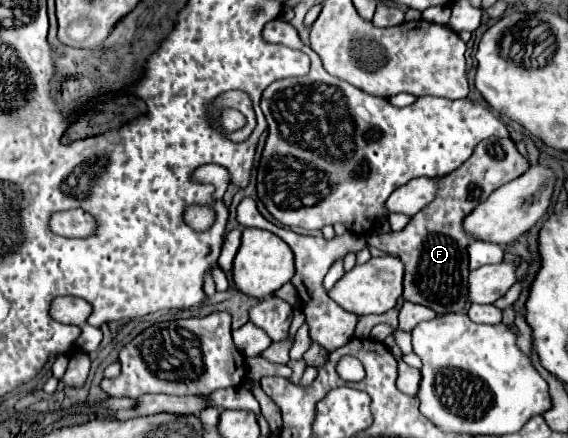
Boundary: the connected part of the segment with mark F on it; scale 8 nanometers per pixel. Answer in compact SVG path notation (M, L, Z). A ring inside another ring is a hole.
M488 138L482 140L476 148L474 154L454 172L450 172L448 176L442 178L438 196L426 206L422 208L412 220L410 224L400 230L400 232L390 232L390 234L382 234L382 232L368 232L366 240L370 246L386 252L386 254L396 254L406 268L406 276L404 276L404 298L408 302L414 304L422 304L432 308L436 314L450 314L450 312L464 312L466 302L468 302L468 244L476 238L472 238L472 234L468 234L464 230L464 218L478 206L478 202L484 202L498 186L522 176L526 170L530 168L528 160L518 152L516 144L510 138Z

